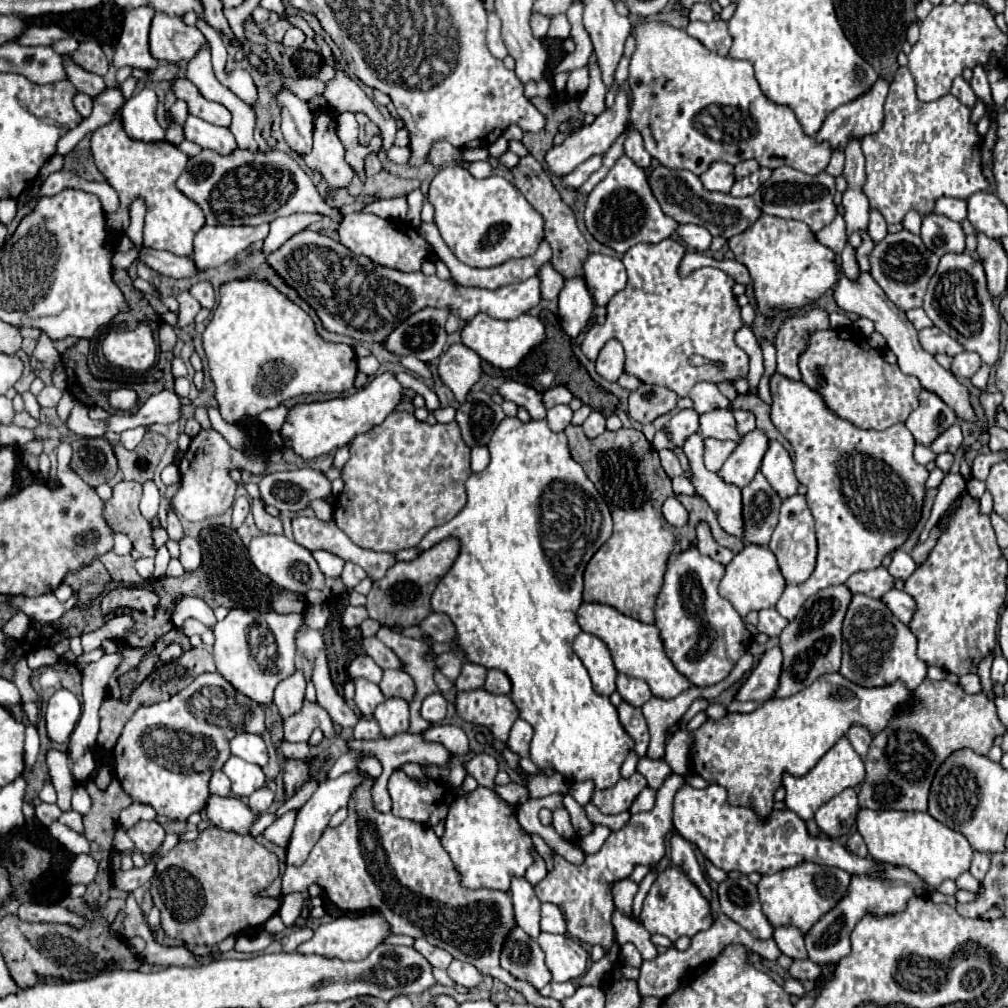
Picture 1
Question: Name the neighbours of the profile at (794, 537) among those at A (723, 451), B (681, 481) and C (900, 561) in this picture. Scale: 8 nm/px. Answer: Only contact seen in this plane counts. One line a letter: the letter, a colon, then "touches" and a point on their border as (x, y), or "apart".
A: apart
B: apart
C: apart

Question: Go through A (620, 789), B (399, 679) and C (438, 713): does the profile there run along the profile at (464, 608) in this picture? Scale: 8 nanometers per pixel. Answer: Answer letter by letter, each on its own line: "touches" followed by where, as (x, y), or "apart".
A: touches (608, 788)
B: apart
C: apart

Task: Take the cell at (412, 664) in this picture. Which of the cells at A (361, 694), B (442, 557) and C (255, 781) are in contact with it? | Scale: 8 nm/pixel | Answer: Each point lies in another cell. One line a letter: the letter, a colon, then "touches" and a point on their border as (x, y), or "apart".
A: apart
B: touches (388, 627)
C: apart

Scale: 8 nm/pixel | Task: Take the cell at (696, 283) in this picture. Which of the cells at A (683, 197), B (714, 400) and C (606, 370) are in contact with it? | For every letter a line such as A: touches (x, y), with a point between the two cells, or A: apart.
A: apart
B: touches (701, 381)
C: touches (622, 348)

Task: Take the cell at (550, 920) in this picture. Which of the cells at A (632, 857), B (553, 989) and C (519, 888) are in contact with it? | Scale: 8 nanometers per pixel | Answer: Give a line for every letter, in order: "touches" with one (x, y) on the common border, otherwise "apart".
A: touches (562, 914)
B: apart
C: touches (540, 918)

